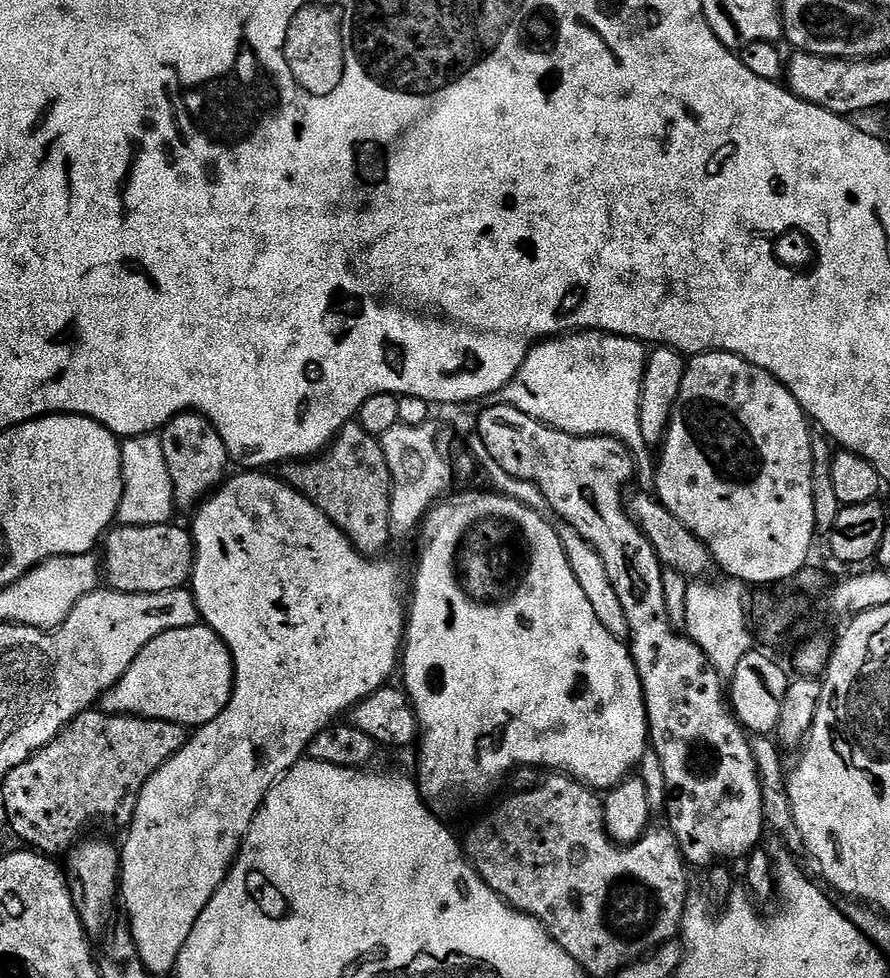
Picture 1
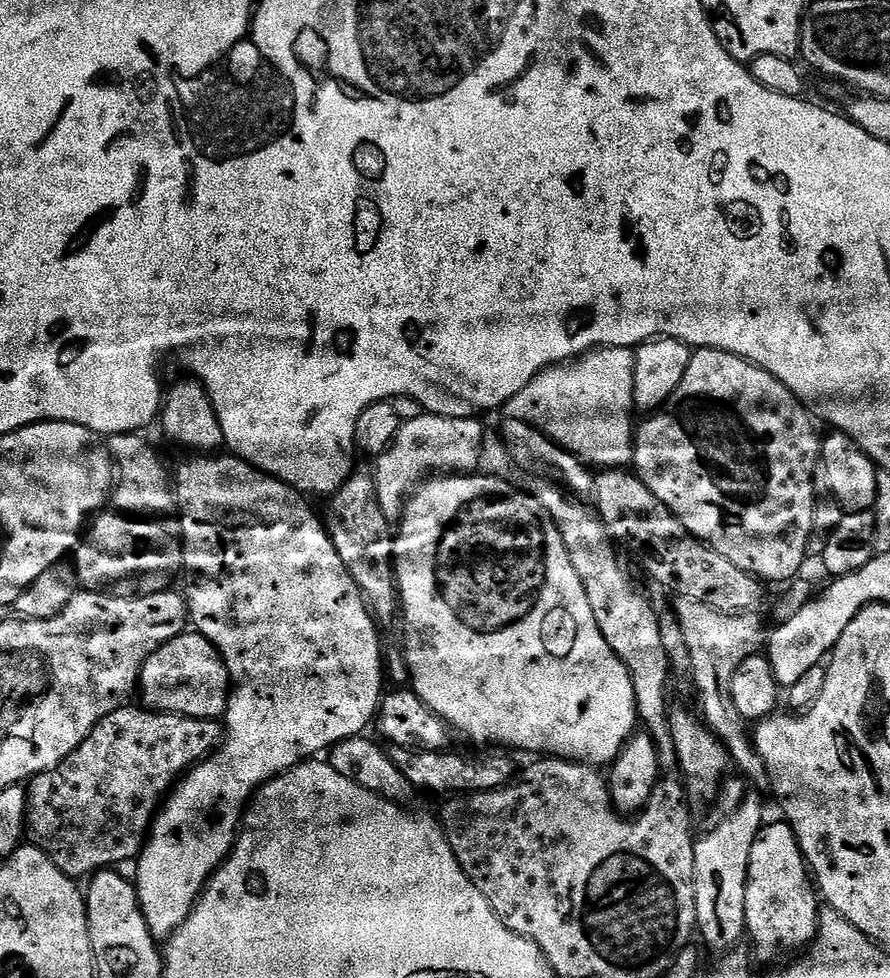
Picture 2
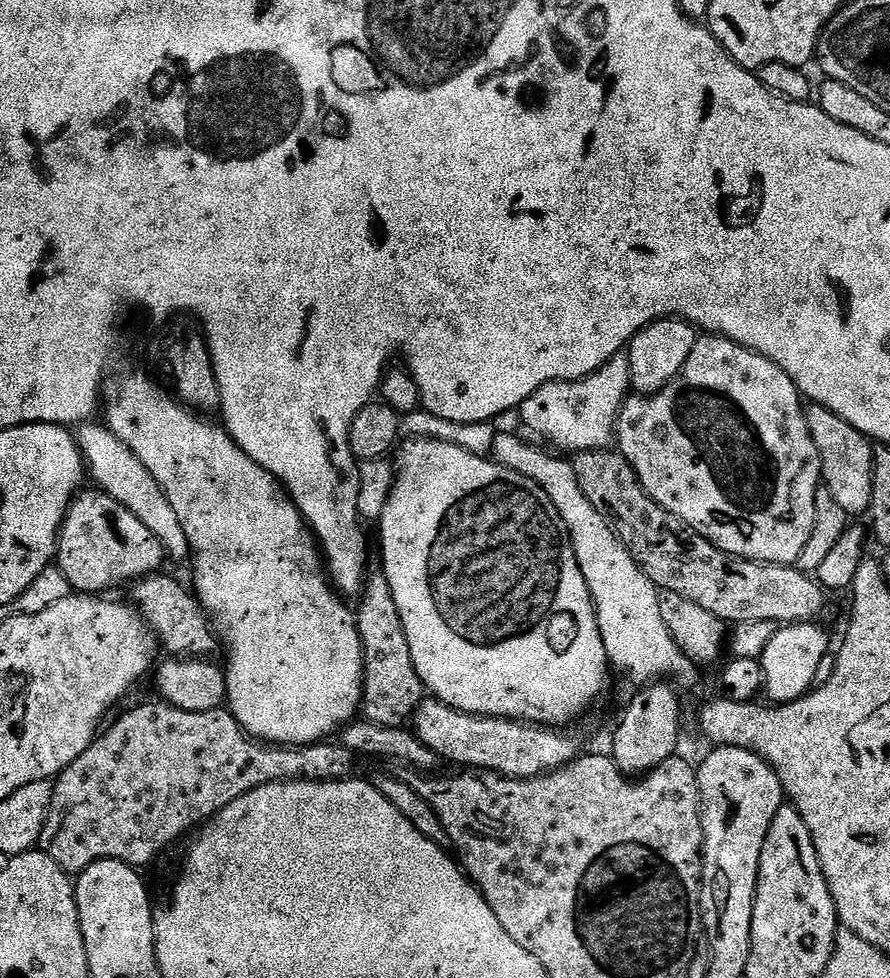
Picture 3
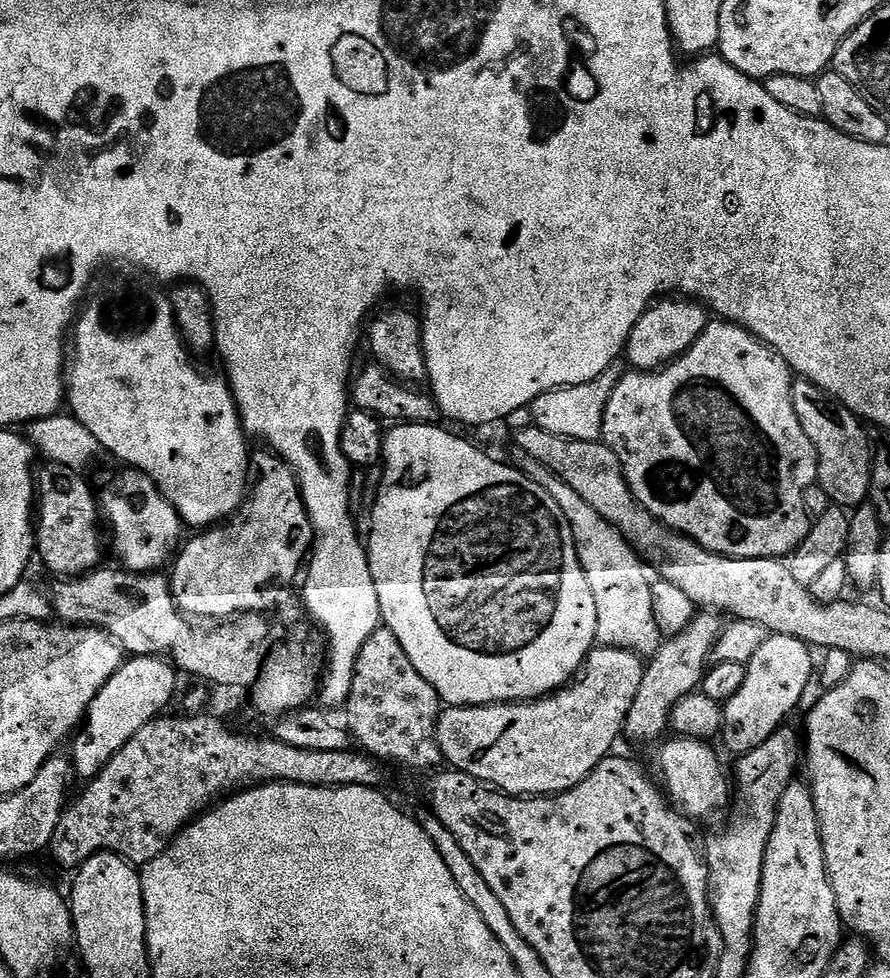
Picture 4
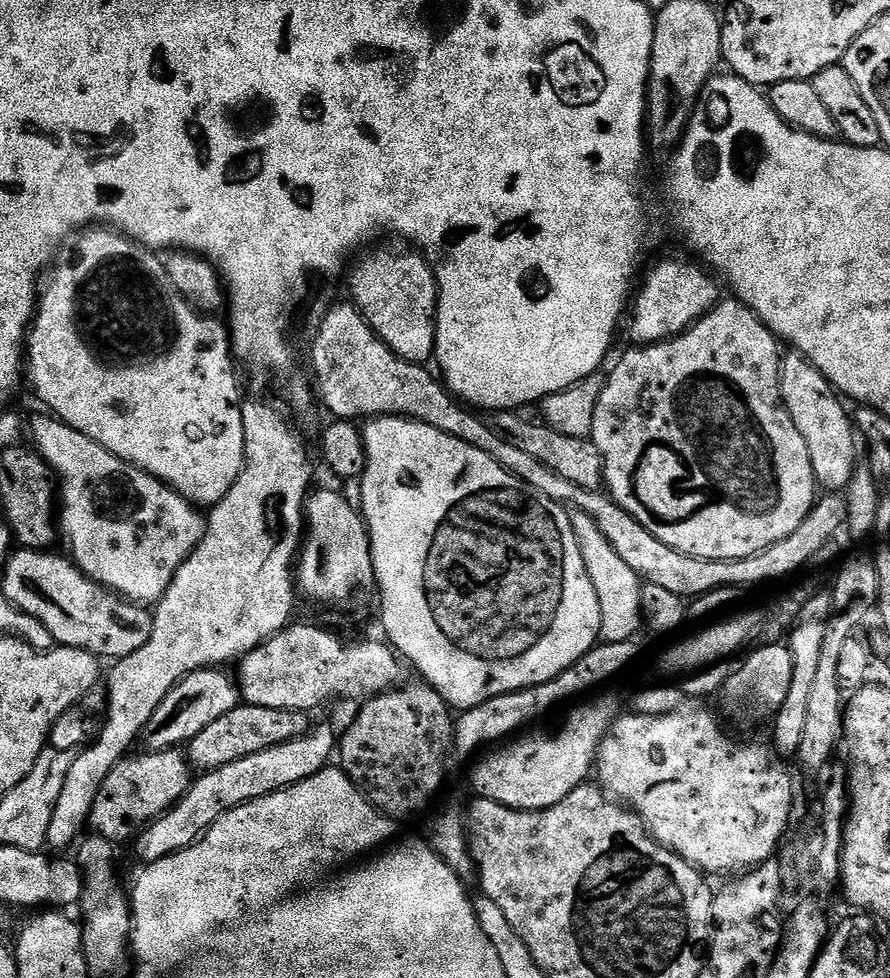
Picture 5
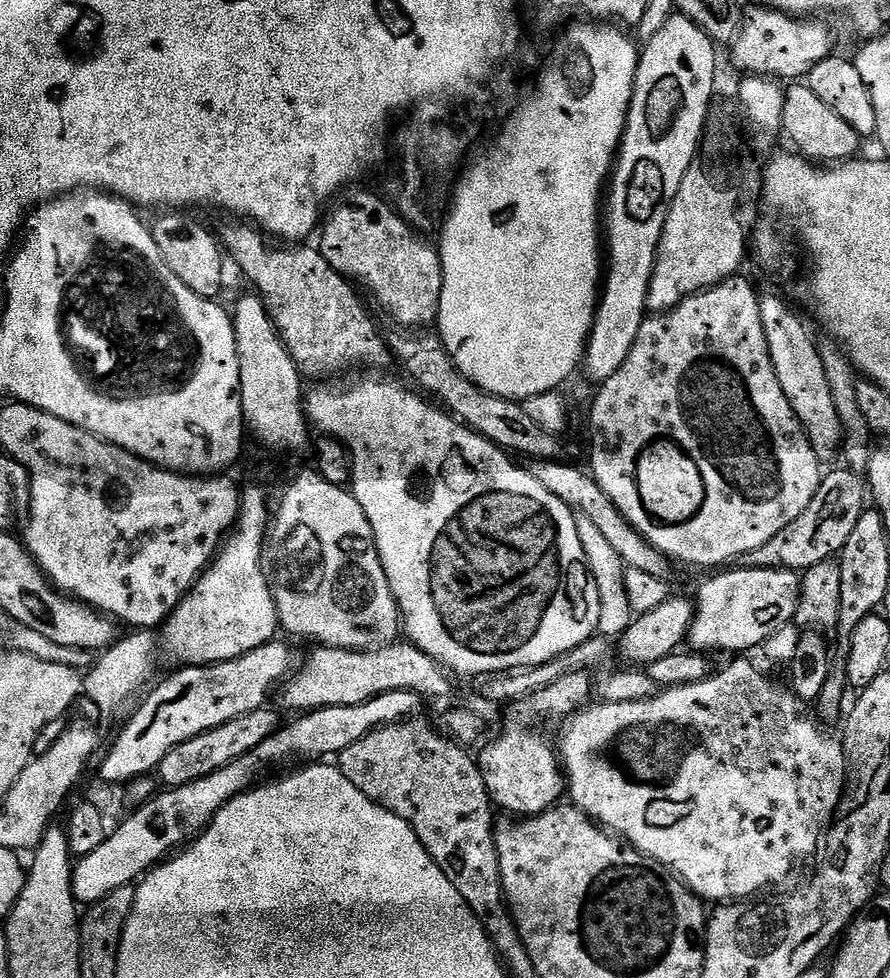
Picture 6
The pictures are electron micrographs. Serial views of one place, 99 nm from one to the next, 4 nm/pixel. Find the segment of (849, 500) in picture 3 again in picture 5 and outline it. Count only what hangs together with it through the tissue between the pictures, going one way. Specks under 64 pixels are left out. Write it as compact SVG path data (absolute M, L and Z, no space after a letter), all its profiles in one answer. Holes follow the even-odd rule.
M794 350L787 351L781 361L780 394L794 426L798 426L802 438L806 438L810 462L817 481L823 487L825 484L828 487L825 489L828 490L847 489L852 471L856 469L858 463L856 457L858 432L849 409L844 408L845 401L836 395L835 389L824 375Z

